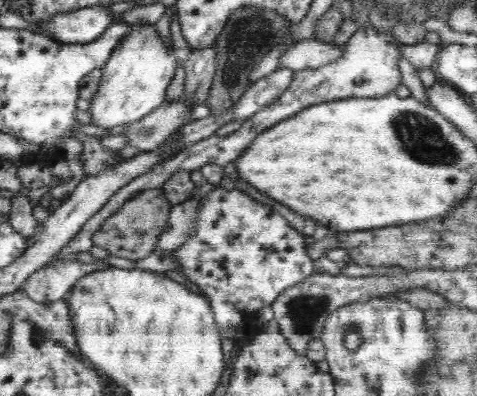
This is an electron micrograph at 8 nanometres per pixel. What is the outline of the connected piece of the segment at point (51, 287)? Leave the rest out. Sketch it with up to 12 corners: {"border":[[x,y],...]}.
{"border":[[54,256],[19,288],[36,302],[66,298],[81,276],[112,266]]}

